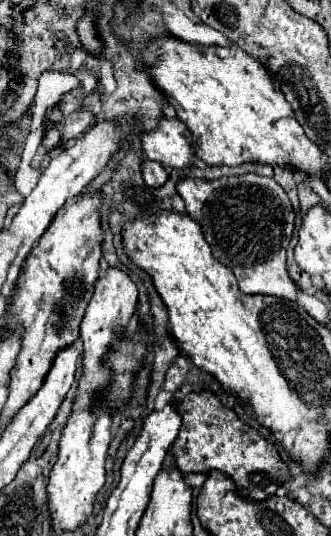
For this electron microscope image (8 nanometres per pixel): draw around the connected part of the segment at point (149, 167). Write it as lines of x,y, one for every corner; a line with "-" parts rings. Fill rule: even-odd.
146,159
146,161
142,161
142,177
144,177
146,185
162,187
168,179
168,171
162,165
158,165
156,161

